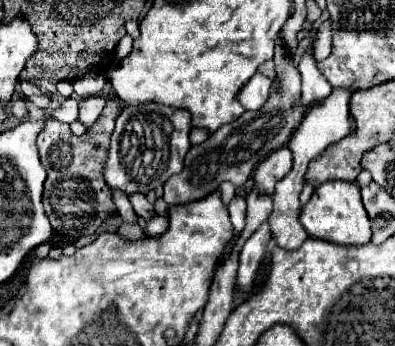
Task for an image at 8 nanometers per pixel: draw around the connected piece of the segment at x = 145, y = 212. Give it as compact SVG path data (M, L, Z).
M135 194L135 196L129 196L129 202L131 202L131 206L133 206L133 210L141 216L141 218L145 218L145 220L149 220L155 212L153 212L153 204L151 202L147 202L147 198L145 198L145 194Z

